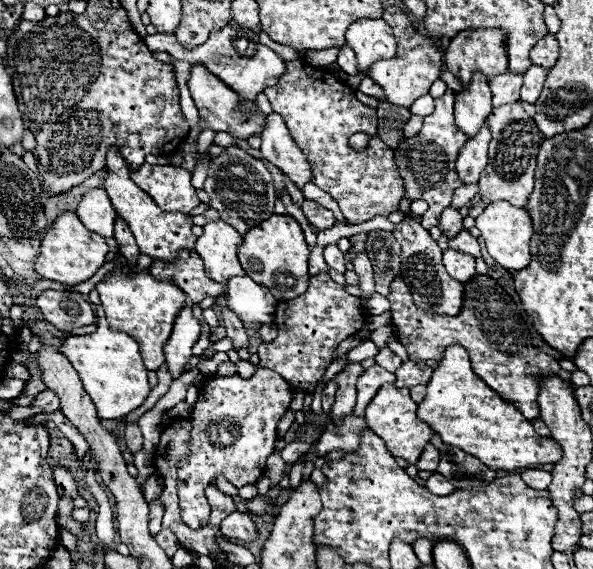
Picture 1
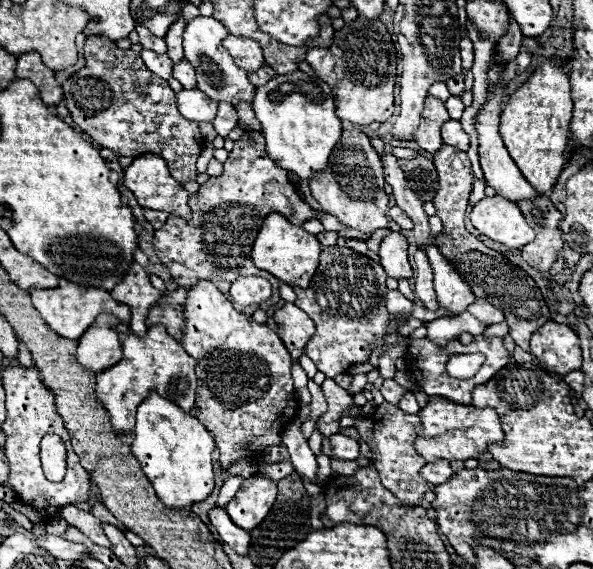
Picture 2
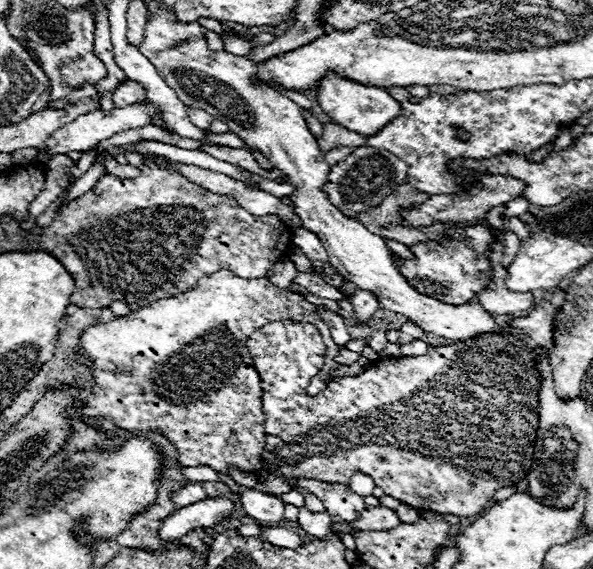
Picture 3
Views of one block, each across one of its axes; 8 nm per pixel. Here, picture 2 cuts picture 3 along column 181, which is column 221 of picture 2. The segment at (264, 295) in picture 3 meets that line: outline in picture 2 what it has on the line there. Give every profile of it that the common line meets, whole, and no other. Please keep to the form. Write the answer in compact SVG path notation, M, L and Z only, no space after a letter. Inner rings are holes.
M198 282L188 290L184 304L184 350L196 360L198 394L196 394L196 418L214 434L218 448L218 462L228 470L238 460L250 460L258 452L280 444L284 428L290 426L298 412L298 402L292 386L290 366L292 358L284 348L282 340L266 324L254 322L252 316L234 310L232 302L226 300L212 282Z

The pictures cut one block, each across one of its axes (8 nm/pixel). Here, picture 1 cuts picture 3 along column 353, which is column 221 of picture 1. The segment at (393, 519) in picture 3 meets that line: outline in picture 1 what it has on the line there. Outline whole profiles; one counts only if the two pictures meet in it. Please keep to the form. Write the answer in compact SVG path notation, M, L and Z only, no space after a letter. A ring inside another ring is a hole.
M234 512L228 518L224 518L224 522L220 524L220 530L224 536L246 542L246 544L258 540L258 532L256 532L256 524L252 516L244 512Z

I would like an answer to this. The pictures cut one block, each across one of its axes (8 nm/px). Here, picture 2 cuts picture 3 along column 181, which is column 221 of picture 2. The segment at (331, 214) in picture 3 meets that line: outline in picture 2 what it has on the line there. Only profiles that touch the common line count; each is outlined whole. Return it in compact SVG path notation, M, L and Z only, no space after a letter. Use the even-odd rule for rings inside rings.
M196 16L192 20L186 22L184 28L184 54L186 60L194 66L196 76L198 76L198 90L202 90L204 94L208 94L212 100L222 102L248 102L252 104L254 92L256 88L248 82L248 72L240 70L232 56L228 54L228 50L224 50L222 40L228 36L228 30L224 28L224 24L212 16Z

